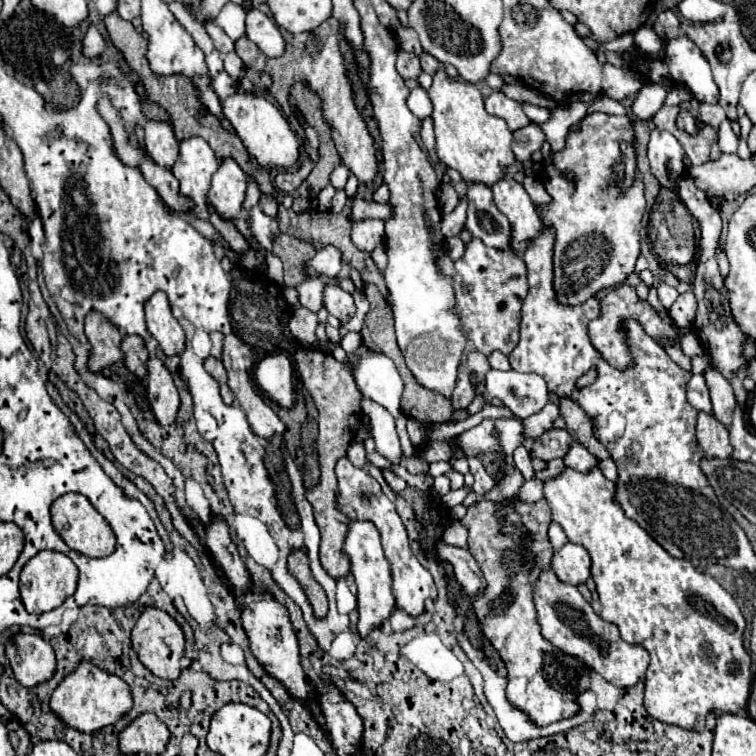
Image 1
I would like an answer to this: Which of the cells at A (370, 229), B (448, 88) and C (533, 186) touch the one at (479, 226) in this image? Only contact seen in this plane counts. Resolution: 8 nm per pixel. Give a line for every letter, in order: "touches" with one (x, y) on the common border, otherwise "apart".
A: apart
B: touches (481, 182)
C: apart

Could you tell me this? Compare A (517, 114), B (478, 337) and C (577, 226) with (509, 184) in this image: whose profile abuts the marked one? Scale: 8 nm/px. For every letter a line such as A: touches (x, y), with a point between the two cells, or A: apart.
A: apart
B: touches (515, 253)
C: touches (539, 215)

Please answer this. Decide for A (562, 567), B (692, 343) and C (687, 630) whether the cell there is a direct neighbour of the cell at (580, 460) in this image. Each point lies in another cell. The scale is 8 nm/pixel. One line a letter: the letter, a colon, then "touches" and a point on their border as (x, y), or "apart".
A: apart
B: apart
C: touches (580, 471)

